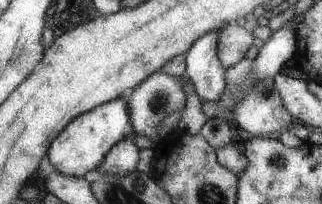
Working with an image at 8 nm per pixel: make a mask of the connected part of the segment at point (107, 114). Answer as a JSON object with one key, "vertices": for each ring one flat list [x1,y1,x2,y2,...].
{"vertices":[[126,94,112,102,97,106,94,110,89,110,86,114,69,122,51,144,46,158,49,158,51,167,57,168,61,174,83,177,87,172,99,168,105,156,119,142,135,134,135,126,131,122,131,110,129,110,129,97]]}

